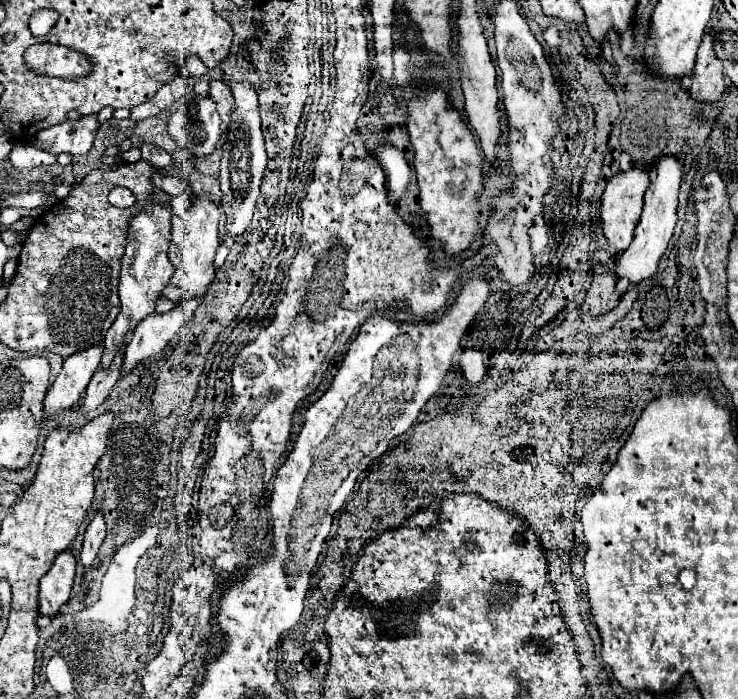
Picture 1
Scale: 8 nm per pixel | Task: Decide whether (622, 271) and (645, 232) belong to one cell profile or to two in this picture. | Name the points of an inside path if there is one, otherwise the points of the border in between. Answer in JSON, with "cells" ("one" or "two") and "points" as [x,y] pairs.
{"cells":"one","points":[[643,252]]}

